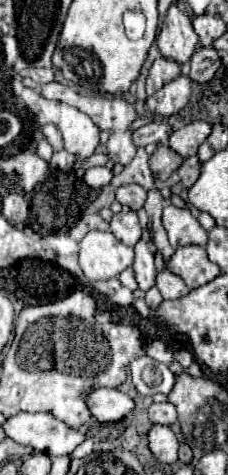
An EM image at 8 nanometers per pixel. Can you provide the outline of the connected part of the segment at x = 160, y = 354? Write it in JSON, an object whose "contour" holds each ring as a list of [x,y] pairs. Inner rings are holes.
{"contour":[[[153,341],[149,347],[147,347],[147,355],[153,357],[155,361],[159,363],[165,363],[165,365],[171,365],[175,359],[173,359],[173,351],[169,349],[169,345],[165,345],[163,341]]]}

